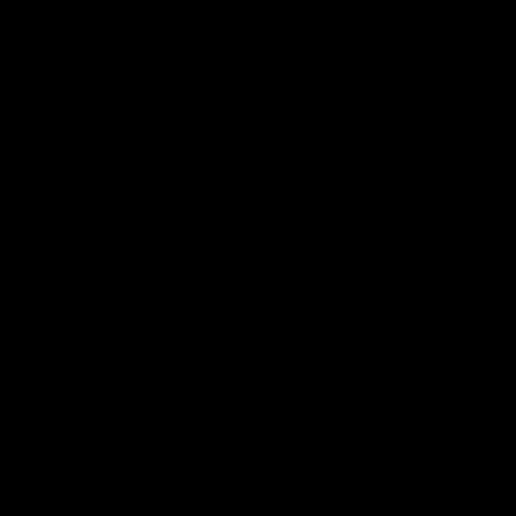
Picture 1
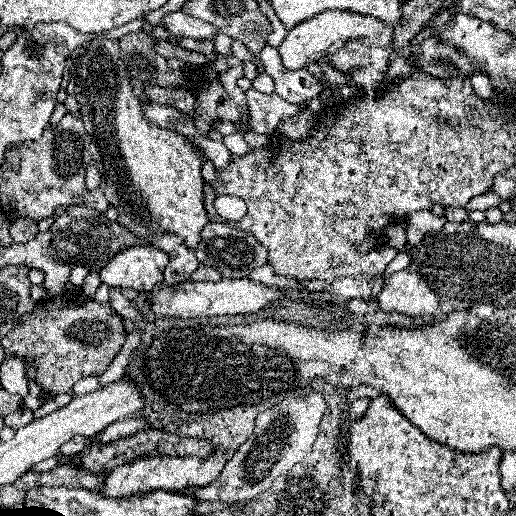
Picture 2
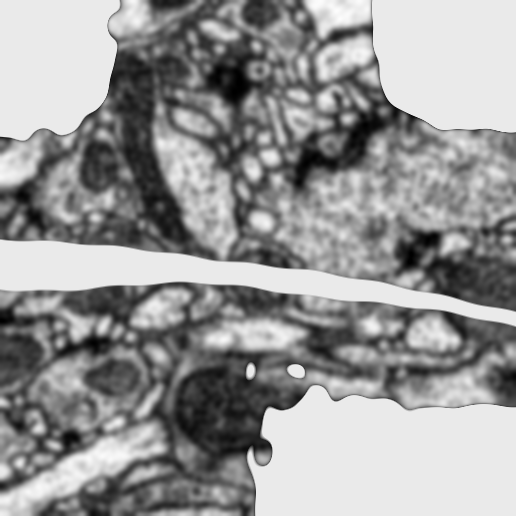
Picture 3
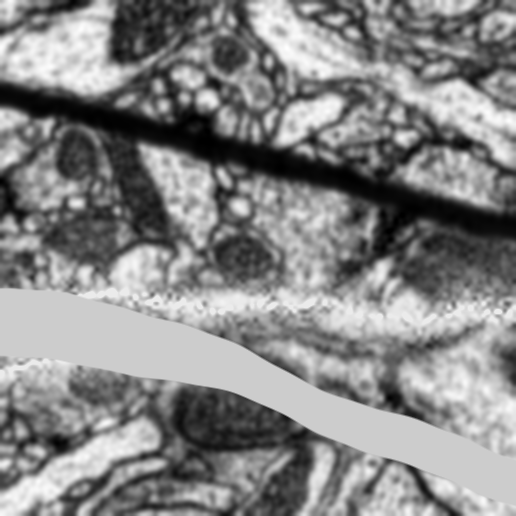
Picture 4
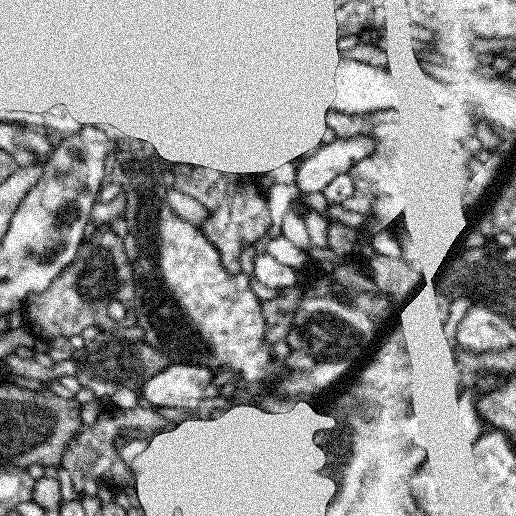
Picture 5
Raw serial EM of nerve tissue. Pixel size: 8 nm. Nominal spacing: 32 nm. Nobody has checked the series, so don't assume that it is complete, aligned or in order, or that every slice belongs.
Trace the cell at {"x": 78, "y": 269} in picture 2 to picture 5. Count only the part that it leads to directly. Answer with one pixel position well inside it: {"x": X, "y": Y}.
{"x": 127, "y": 399}

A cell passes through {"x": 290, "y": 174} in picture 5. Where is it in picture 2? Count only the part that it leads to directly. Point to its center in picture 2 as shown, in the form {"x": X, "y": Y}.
{"x": 231, "y": 10}

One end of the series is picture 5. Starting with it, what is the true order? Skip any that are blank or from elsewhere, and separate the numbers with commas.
5, 4, 3, 2

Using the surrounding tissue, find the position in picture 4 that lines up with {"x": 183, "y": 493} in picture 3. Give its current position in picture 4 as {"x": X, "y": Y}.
{"x": 169, "y": 491}

